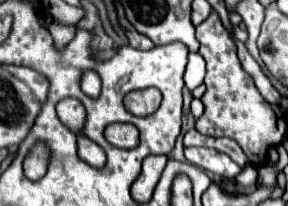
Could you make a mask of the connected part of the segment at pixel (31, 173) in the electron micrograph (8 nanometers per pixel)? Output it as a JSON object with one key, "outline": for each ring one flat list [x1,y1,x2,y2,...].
{"outline":[[39,142,31,148,30,153,36,154,28,154,27,161,25,161,25,175,27,175,27,179,31,179,31,181,37,181,37,179,41,179,43,175,45,175,45,171,47,171,50,150,48,147]]}

